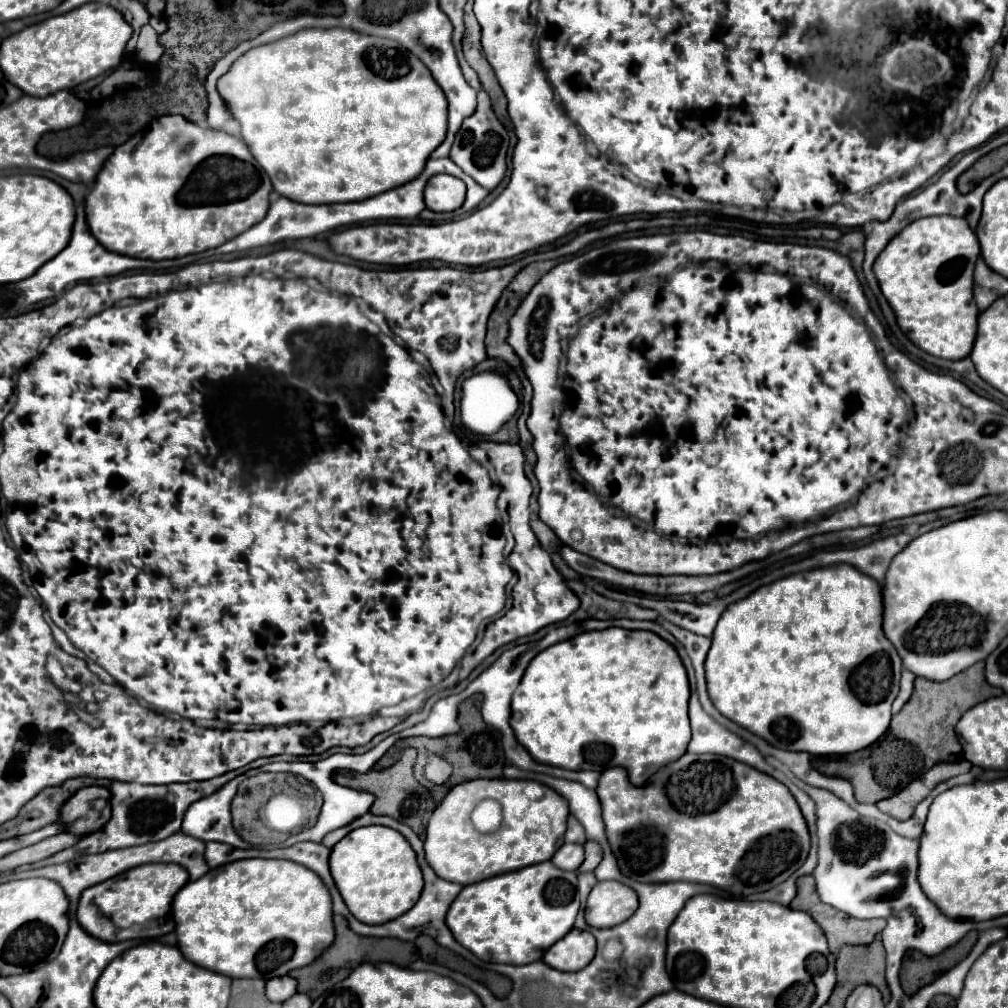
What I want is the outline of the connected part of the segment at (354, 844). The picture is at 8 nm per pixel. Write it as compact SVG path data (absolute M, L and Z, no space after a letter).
M363 826L347 834L333 846L329 866L343 902L363 924L383 924L405 914L423 890L415 852L397 830L387 826Z

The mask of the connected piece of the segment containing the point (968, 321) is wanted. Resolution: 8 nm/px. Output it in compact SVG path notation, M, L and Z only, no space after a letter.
M933 216L905 226L875 260L875 276L895 310L897 324L921 350L947 360L961 360L971 354L979 318L973 298L977 258L979 242L967 220Z

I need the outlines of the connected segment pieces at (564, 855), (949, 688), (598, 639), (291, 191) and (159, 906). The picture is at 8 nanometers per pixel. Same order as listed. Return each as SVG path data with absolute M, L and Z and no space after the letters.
M563 844L551 858L561 870L577 870L583 864L583 846L581 844Z
M977 662L963 674L957 674L947 682L931 682L927 678L917 678L911 700L897 716L893 716L891 726L883 734L883 738L855 754L825 758L813 756L811 764L817 772L825 776L839 776L851 782L855 788L857 802L877 804L879 800L885 800L891 794L903 790L911 780L923 776L935 764L959 762L961 744L955 734L955 724L969 708L999 694L1003 694L999 688L993 688L985 682L983 662Z
M605 628L597 632L581 632L549 646L533 658L513 694L511 728L515 730L519 744L541 764L597 772L621 766L629 772L629 782L633 786L643 786L651 774L685 754L691 740L687 700L687 672L671 644L657 634L643 630Z
M307 28L287 38L281 38L277 42L251 48L249 52L239 56L237 62L233 62L227 74L219 78L217 92L227 104L227 110L239 122L241 136L245 144L249 146L251 154L255 154L255 160L269 174L273 190L285 198L304 204L357 202L357 200L371 198L382 193L383 190L391 190L395 186L401 186L413 180L423 170L431 150L435 150L435 146L443 142L443 134L447 132L447 98L443 98L443 90L439 90L437 82L431 78L431 72L427 70L427 66L423 66L423 62L419 62L415 54L411 54L407 48L403 48L395 40L367 36L367 34L359 34L345 28L329 28L329 30Z
M147 864L131 868L99 886L87 888L77 906L77 920L87 926L87 932L103 942L123 942L123 940L153 940L173 932L175 924L171 920L173 896L189 882L187 870L175 864Z

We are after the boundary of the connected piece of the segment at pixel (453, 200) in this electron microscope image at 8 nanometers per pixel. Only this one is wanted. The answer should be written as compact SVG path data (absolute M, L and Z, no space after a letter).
M437 174L425 186L425 204L433 212L453 212L465 200L465 182L451 174Z

